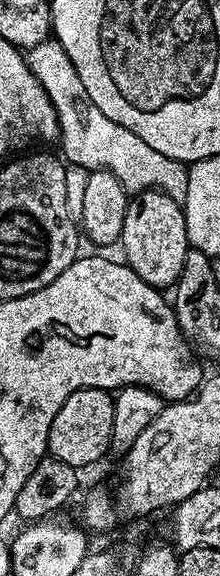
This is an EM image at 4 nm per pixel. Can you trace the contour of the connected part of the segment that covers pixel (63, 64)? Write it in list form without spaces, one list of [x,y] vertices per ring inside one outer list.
[[[56,38],[39,42],[39,46],[28,49],[27,59],[31,74],[39,80],[39,86],[47,90],[47,98],[51,98],[51,106],[55,106],[61,134],[59,145],[65,151],[64,159],[70,165],[87,168],[89,171],[107,169],[115,174],[125,190],[131,194],[146,190],[162,191],[173,201],[183,204],[187,196],[188,167],[180,160],[169,159],[166,155],[147,145],[147,142],[131,133],[126,127],[111,122],[91,98],[87,98],[87,90],[79,74],[71,66],[71,58],[67,58],[67,50]]]

